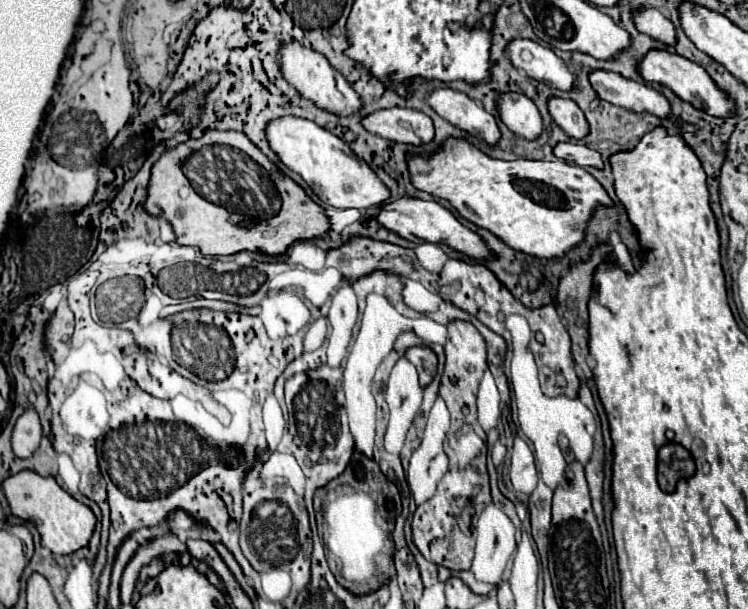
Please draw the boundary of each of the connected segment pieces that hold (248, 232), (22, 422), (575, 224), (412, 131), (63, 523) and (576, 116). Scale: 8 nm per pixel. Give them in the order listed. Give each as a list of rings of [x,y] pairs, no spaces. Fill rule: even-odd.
[[[208,130],[208,132],[204,132],[202,138],[194,140],[194,144],[198,144],[198,148],[202,148],[202,144],[230,144],[232,148],[242,148],[242,152],[246,152],[258,164],[266,166],[266,170],[270,172],[270,178],[274,180],[274,186],[278,188],[278,194],[282,196],[282,208],[272,218],[258,220],[258,224],[254,224],[254,226],[240,226],[240,222],[244,221],[244,216],[238,213],[226,212],[226,208],[212,204],[208,200],[202,200],[202,196],[198,196],[194,192],[194,188],[190,188],[190,182],[186,180],[186,176],[182,176],[180,162],[192,150],[186,144],[178,144],[176,148],[168,148],[154,162],[150,182],[148,182],[148,198],[144,202],[144,210],[148,214],[152,214],[156,218],[164,216],[172,224],[178,244],[196,246],[196,248],[200,248],[200,252],[204,256],[236,254],[236,252],[242,252],[242,250],[264,252],[264,254],[270,254],[270,256],[276,256],[276,254],[284,254],[286,248],[296,240],[310,240],[314,236],[320,236],[320,234],[328,232],[330,222],[328,222],[324,210],[316,202],[312,202],[308,198],[308,194],[292,178],[288,178],[284,174],[280,176],[276,166],[246,138],[246,134]]]
[[[28,408],[16,422],[12,432],[12,450],[18,458],[28,458],[34,454],[42,438],[40,418],[34,408]]]
[[[446,138],[444,144],[432,152],[430,156],[422,158],[420,154],[406,154],[408,172],[412,186],[432,194],[434,198],[448,200],[452,208],[460,212],[462,218],[468,222],[490,230],[500,240],[504,240],[510,248],[518,252],[526,252],[538,258],[560,258],[566,250],[578,244],[584,236],[584,228],[590,220],[592,210],[598,204],[610,206],[612,200],[606,190],[598,184],[598,180],[588,174],[584,168],[570,166],[564,160],[498,160],[486,156],[474,144],[464,138]]]
[[[412,108],[376,110],[362,118],[362,126],[386,140],[404,144],[422,144],[434,138],[432,120],[420,110]]]
[[[22,470],[14,476],[8,476],[2,482],[2,490],[10,504],[12,516],[34,522],[42,536],[42,546],[52,550],[52,554],[70,554],[88,544],[96,524],[92,510],[62,490],[52,476],[44,478],[32,470]]]
[[[554,98],[548,104],[548,112],[554,118],[554,122],[572,138],[584,138],[588,134],[588,122],[582,114],[582,110],[578,108],[578,104],[574,104],[574,100],[568,98]]]

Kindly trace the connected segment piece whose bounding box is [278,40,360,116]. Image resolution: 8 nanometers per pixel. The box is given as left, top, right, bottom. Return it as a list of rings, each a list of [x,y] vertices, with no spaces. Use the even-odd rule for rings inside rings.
[[[292,40],[292,42],[280,46],[278,62],[280,62],[280,70],[284,74],[284,80],[288,84],[292,84],[304,98],[312,100],[316,106],[330,110],[338,116],[348,116],[360,108],[360,98],[354,92],[354,88],[350,86],[350,82],[336,68],[330,68],[330,62],[320,52],[314,52],[312,48],[306,48],[300,42]]]

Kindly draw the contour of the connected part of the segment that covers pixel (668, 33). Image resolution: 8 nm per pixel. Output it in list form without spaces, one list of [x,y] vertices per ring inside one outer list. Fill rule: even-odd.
[[[638,8],[632,12],[632,20],[634,20],[634,26],[638,32],[648,34],[664,44],[676,42],[672,22],[668,18],[664,18],[656,8]]]

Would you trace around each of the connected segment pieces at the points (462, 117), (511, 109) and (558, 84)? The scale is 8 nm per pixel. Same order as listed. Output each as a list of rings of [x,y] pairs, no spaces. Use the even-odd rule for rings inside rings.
[[[434,88],[426,96],[426,104],[450,124],[482,138],[488,144],[496,144],[500,140],[500,130],[494,116],[464,92],[452,88]]]
[[[504,92],[496,100],[502,122],[518,136],[534,140],[542,132],[542,118],[536,104],[518,92]]]
[[[518,38],[518,40],[510,40],[506,50],[508,50],[510,62],[518,70],[524,70],[530,78],[540,80],[550,88],[558,88],[558,90],[572,88],[574,74],[550,48],[534,40]]]

